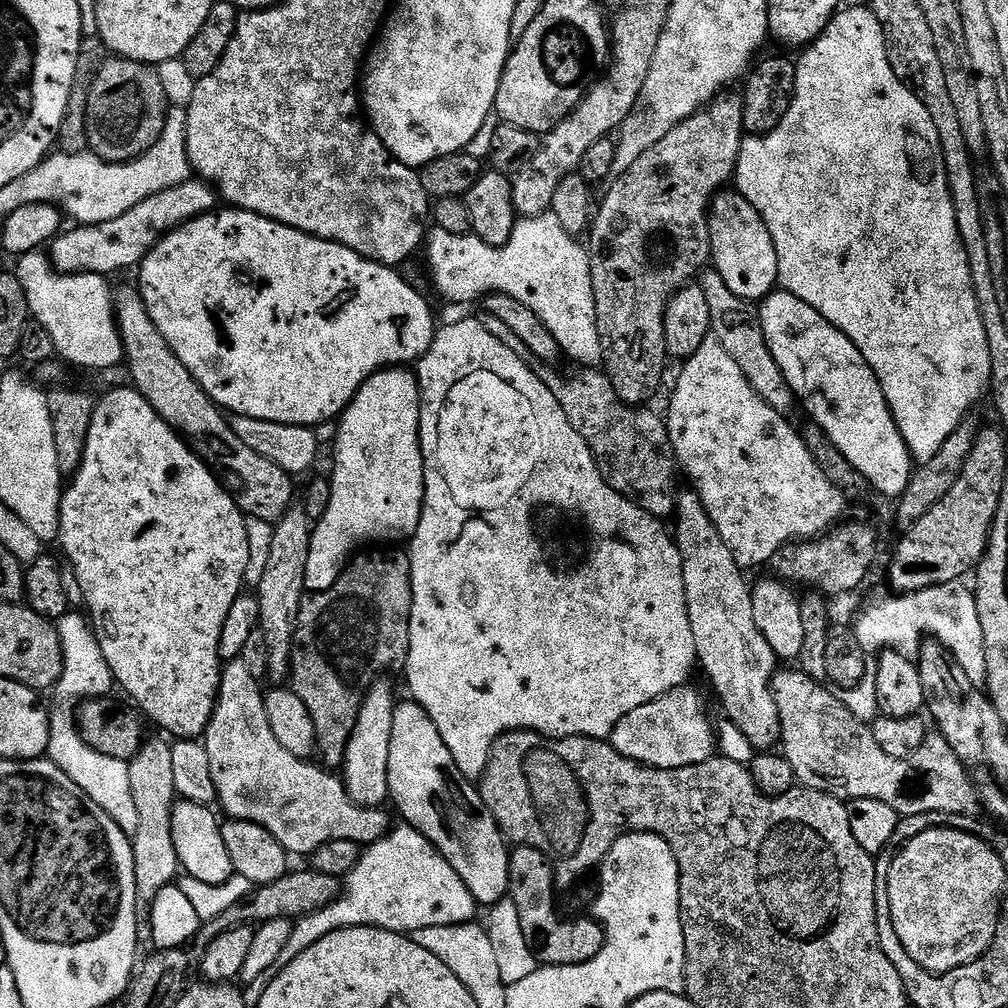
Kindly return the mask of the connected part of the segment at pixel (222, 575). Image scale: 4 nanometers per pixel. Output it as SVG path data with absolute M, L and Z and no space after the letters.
M127 387L116 388L96 400L80 469L67 481L60 498L58 544L64 547L69 560L67 563L81 583L86 612L98 638L98 646L102 646L102 654L106 654L113 681L119 687L121 684L129 696L127 699L151 723L153 720L158 727L165 728L169 737L200 738L208 728L208 723L212 721L216 695L220 689L222 626L226 622L226 614L230 614L230 606L234 606L234 602L246 588L244 575L246 565L250 563L250 542L246 542L244 525L246 517L236 505L236 499L231 492L221 483L216 473L188 447L180 433L156 413L154 406L150 406L150 402L141 392L136 391L135 387Z

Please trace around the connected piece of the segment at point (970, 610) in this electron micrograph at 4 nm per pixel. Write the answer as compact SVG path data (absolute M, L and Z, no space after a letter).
M967 583L939 584L929 588L917 588L903 594L891 594L885 600L868 604L856 616L854 631L865 654L879 654L885 650L901 652L915 657L925 638L937 640L966 672L970 682L984 686L986 674L986 650L982 638L982 621L978 619L976 594Z

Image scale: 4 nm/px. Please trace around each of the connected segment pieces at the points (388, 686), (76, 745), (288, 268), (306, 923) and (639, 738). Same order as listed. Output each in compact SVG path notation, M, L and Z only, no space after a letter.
M388 678L377 679L364 695L362 710L354 726L354 734L346 746L342 779L350 798L359 808L379 808L389 799L390 734L394 731L394 710L398 703L396 692Z
M53 707L50 719L52 725L47 759L51 760L54 766L58 766L58 770L62 770L62 774L66 774L70 782L82 786L84 793L94 798L94 802L98 802L98 806L102 806L102 810L106 810L106 814L110 814L110 818L118 822L118 826L128 837L135 836L138 830L138 809L134 807L134 794L130 791L130 770L127 763L118 758L106 758L106 754L98 754L98 750L87 745L80 736L71 707Z
M225 207L225 212L213 210L193 220L187 220L181 228L163 236L150 250L150 254L138 266L140 281L138 287L146 302L146 310L150 318L154 318L154 326L162 330L162 338L170 342L174 354L194 374L194 378L206 390L208 397L225 413L258 418L266 422L293 424L294 426L317 426L327 420L335 421L340 413L348 407L356 397L356 391L371 378L375 372L393 366L408 366L419 361L421 356L430 350L432 339L438 331L436 316L428 305L428 300L412 284L407 284L399 276L395 267L379 264L376 260L367 260L362 254L337 244L335 240L323 240L311 236L297 228L279 224L265 216L246 212L243 208Z
M401 823L400 828L393 827L388 835L367 845L360 853L360 861L354 866L342 884L340 897L330 906L312 912L308 916L299 917L295 921L290 942L282 950L278 965L283 966L294 962L298 954L304 952L305 946L326 938L339 928L381 928L391 932L410 934L414 930L426 930L426 926L454 926L455 924L470 924L477 919L478 905L470 894L466 882L458 878L458 874L446 862L446 858L437 853L436 848L427 842L422 842L418 830L409 824Z
M692 686L675 688L638 710L630 710L618 726L614 726L610 743L618 754L651 768L681 768L701 764L718 752L718 732L708 721L704 700Z

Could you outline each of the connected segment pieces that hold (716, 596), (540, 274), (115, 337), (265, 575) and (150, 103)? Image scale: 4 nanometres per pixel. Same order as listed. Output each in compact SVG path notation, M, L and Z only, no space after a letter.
M695 490L687 491L681 491L676 498L674 539L682 558L682 578L686 582L686 606L690 614L690 630L694 630L696 658L702 672L704 668L705 674L712 679L712 688L728 714L727 719L750 738L753 749L768 750L780 739L780 715L772 693L772 677L778 671L778 661L774 650L770 650L770 642L762 638L762 630L758 630L754 622L752 590L749 581L744 581L745 573L738 562L734 562L734 554L730 554L726 542L722 542L718 526L710 522L700 495Z
M552 211L517 219L510 242L501 248L490 246L477 236L460 236L437 226L427 233L426 252L427 248L428 272L442 299L452 304L468 304L475 296L480 298L490 292L510 294L510 298L518 298L518 302L530 306L546 322L546 330L558 338L561 353L569 356L573 365L586 368L603 365L588 249L563 229Z
M40 250L27 252L15 264L14 275L22 282L22 290L26 290L31 319L46 326L61 361L69 360L80 368L112 368L124 360L120 327L116 324L114 288L105 277L98 274L65 276L57 272L51 259Z
M293 506L288 513L277 520L272 533L274 542L270 542L270 559L266 562L266 571L262 573L262 582L258 586L260 602L259 632L270 646L270 666L267 679L276 686L283 685L292 671L292 635L296 632L298 610L302 598L306 595L306 557L310 555L313 521L308 519L303 507Z
M109 58L92 80L88 103L84 106L86 138L92 155L111 164L137 160L158 142L166 126L169 107L166 90L162 90L162 78L158 78L153 65Z

